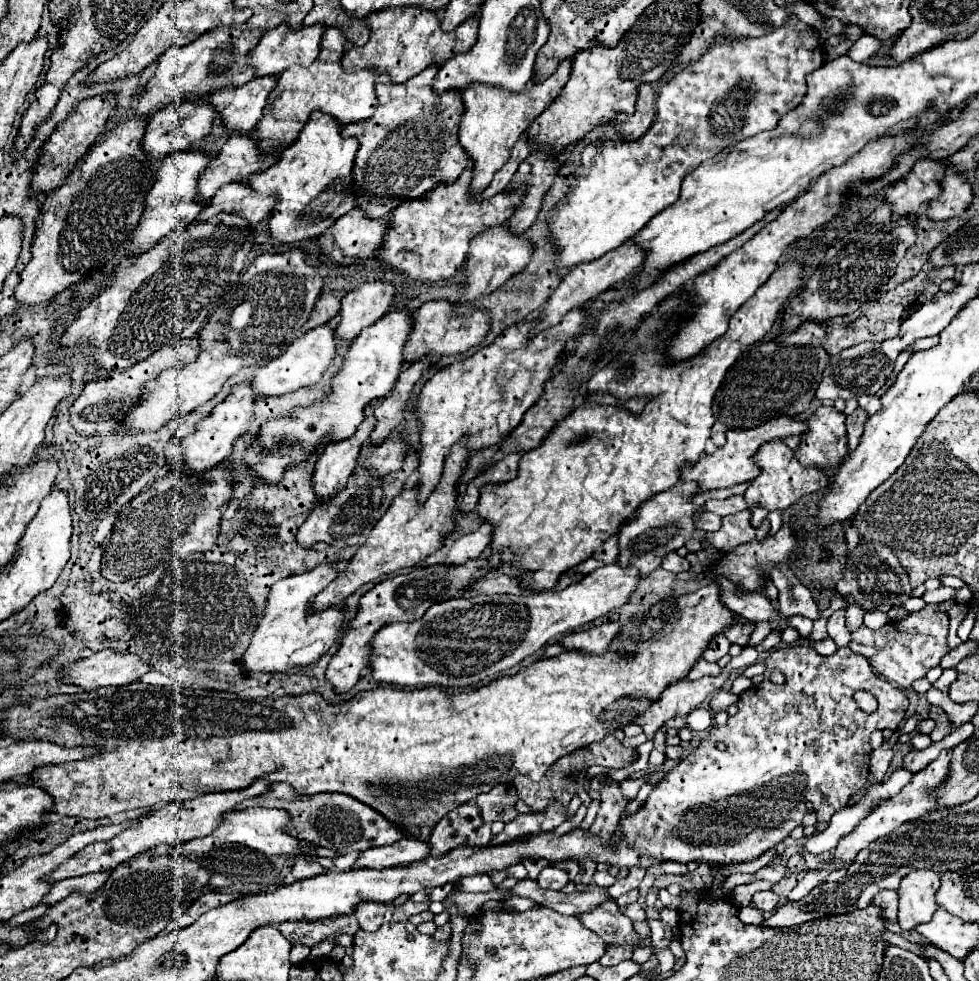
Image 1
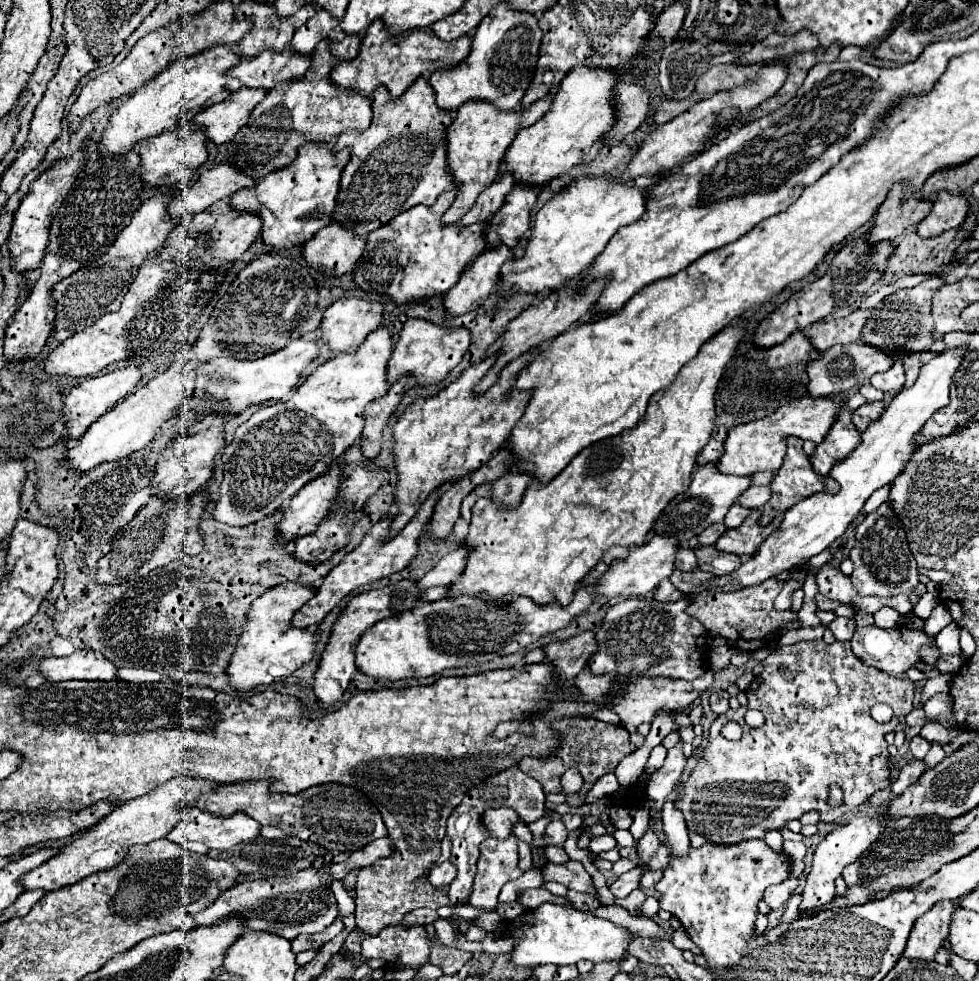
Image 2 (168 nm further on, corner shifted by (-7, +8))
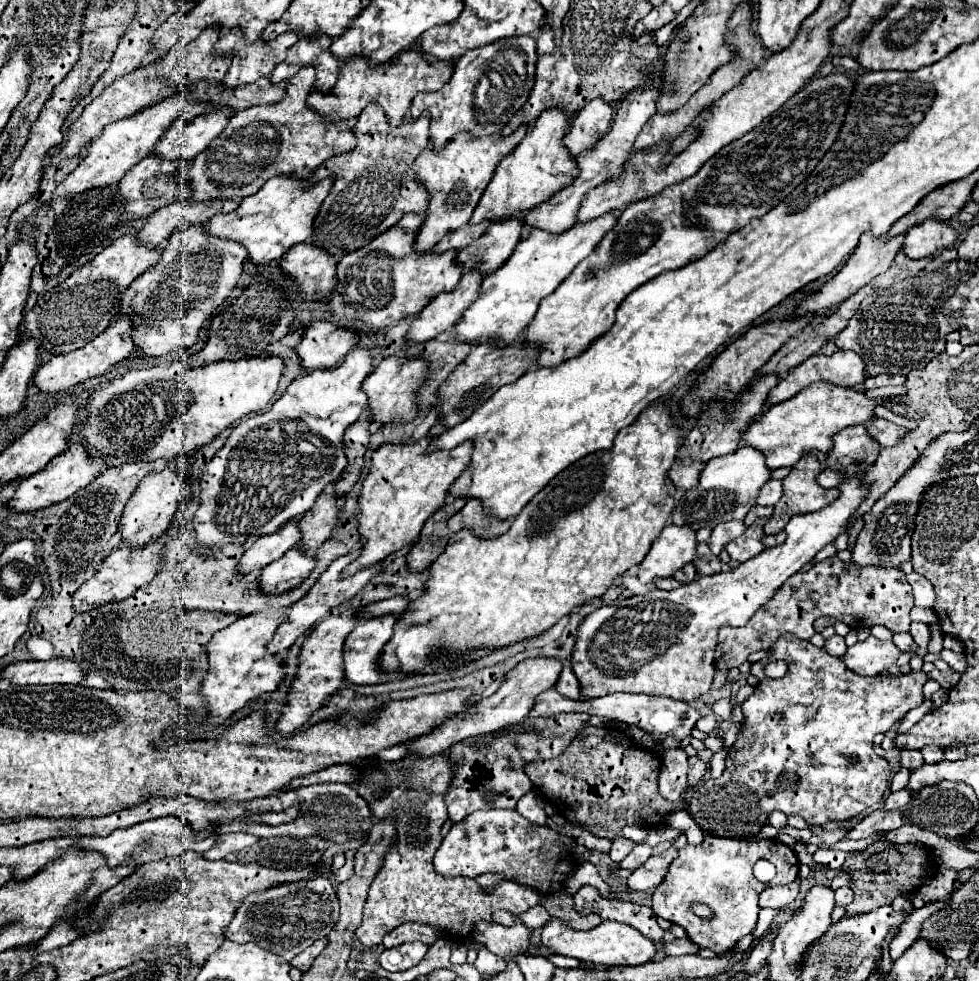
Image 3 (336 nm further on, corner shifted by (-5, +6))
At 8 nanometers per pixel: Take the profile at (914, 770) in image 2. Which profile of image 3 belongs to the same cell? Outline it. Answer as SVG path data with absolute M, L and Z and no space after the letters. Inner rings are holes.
M903 788L903 790L897 790L897 792L891 792L889 796L887 796L887 800L885 800L885 806L883 808L887 808L887 810L895 810L895 808L901 808L901 806L905 806L909 800L911 800L911 790L909 788Z

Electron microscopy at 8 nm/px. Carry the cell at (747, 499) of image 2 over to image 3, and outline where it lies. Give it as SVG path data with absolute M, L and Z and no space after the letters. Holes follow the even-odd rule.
M769 480L757 496L757 504L763 506L775 506L779 502L779 498L783 496L783 488L781 488L781 480Z

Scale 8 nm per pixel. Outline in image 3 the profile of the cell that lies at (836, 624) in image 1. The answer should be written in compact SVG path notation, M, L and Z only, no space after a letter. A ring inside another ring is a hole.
M839 634L831 636L831 638L825 642L825 650L827 650L829 654L833 654L833 656L843 656L843 654L845 654L845 650L847 650L845 638L843 638L843 636L839 636Z

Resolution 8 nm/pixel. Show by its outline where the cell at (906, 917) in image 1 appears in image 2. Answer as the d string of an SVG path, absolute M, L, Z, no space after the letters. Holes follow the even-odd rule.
M943 900L935 904L929 912L919 916L909 934L903 956L909 960L925 960L925 962L935 960L937 950L947 940L951 912L953 912L953 902Z

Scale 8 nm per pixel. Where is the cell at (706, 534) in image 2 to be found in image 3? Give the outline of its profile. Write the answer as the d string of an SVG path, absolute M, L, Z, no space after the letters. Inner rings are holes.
M733 520L733 522L725 522L725 524L719 524L711 530L711 538L709 538L709 548L713 554L719 554L725 544L729 544L731 540L735 540L737 536L741 536L745 532L745 524L743 520Z

